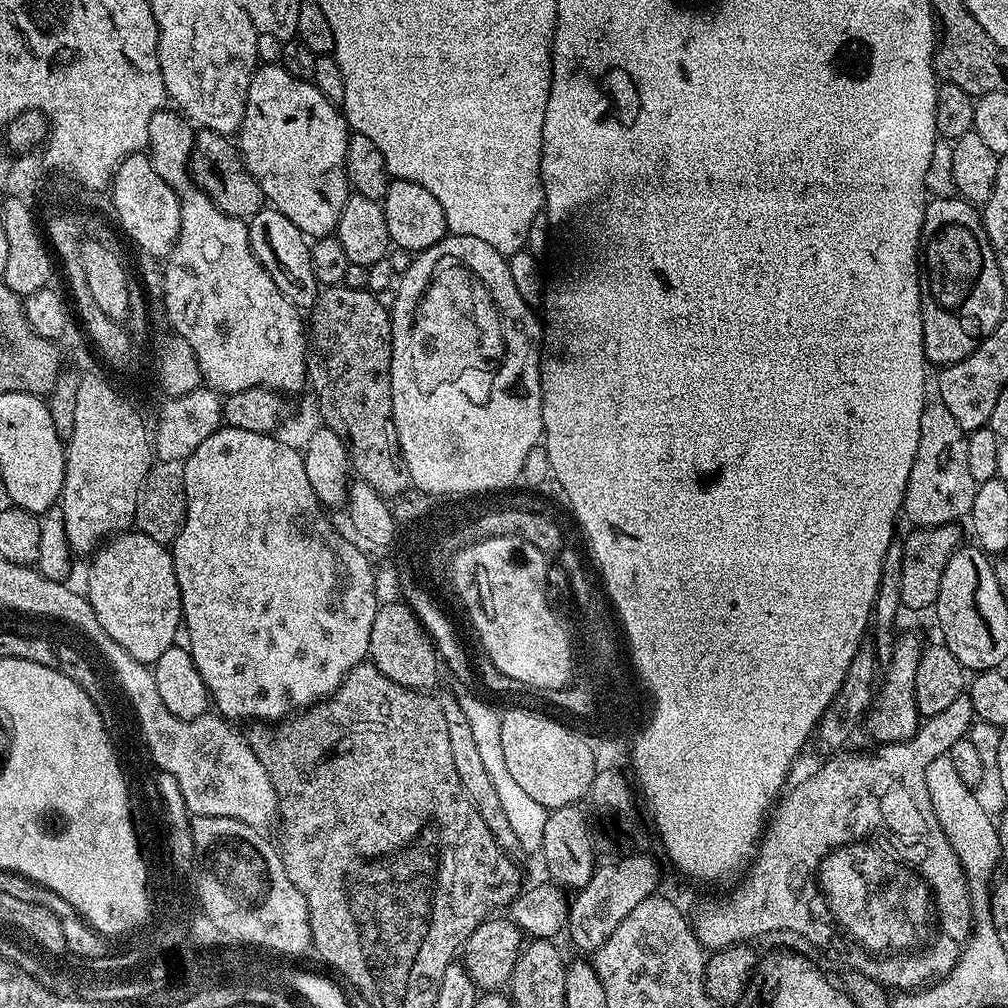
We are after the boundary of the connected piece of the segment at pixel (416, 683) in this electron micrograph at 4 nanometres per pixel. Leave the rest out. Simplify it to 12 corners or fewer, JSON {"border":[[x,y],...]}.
{"border":[[403,602],[381,603],[370,663],[390,682],[436,684],[436,645]]}

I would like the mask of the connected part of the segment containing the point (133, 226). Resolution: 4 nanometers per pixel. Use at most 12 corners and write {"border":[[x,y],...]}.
{"border":[[147,155],[110,181],[119,231],[167,257],[180,237],[180,200]]}

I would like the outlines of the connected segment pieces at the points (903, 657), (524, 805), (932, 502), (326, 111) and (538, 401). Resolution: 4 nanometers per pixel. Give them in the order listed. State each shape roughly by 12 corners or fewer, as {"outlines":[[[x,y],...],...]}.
{"outlines":[[[895,641],[866,717],[879,743],[911,740],[922,723],[914,674],[922,644]],[[459,693],[475,745],[503,812],[516,808],[526,854],[539,853],[549,809],[506,766],[501,713]],[[925,407],[902,509],[916,528],[969,515],[968,436]],[[257,67],[238,133],[265,201],[309,238],[348,201],[343,111]],[[490,242],[395,285],[411,487],[511,489],[541,443],[542,320]]]}

